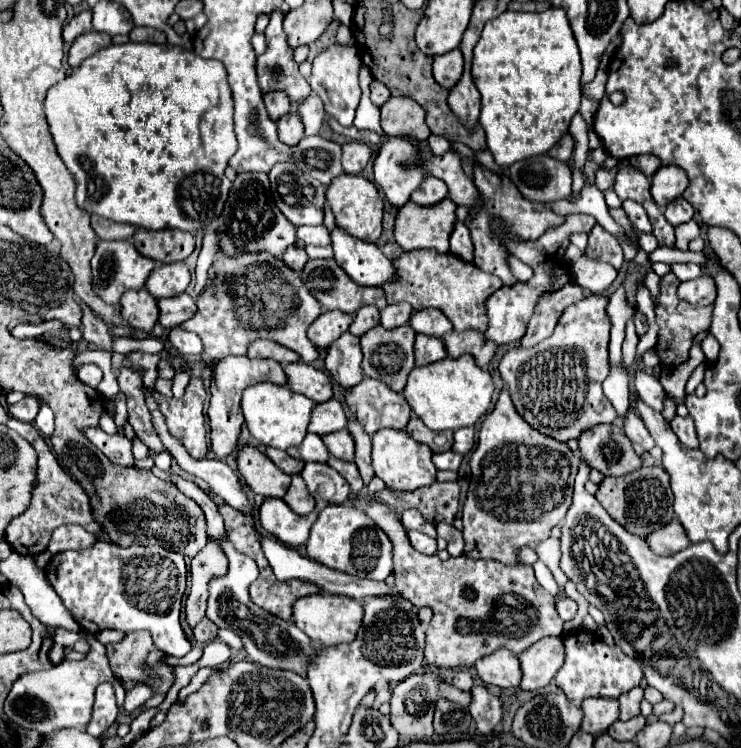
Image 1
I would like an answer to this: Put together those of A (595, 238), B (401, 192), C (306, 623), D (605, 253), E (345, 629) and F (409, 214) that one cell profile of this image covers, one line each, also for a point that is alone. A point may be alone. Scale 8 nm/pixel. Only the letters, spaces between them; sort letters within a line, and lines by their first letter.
A D
B
C E
F

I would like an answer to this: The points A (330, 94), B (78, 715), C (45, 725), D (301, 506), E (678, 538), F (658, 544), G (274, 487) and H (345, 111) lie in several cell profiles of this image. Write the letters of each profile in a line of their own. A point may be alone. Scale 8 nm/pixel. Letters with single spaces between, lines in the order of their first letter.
A H
B C
D
E F
G

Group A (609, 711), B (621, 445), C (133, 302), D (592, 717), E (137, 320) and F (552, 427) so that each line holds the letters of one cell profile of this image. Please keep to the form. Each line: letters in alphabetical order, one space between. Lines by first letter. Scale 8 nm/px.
A D
B
C E
F

